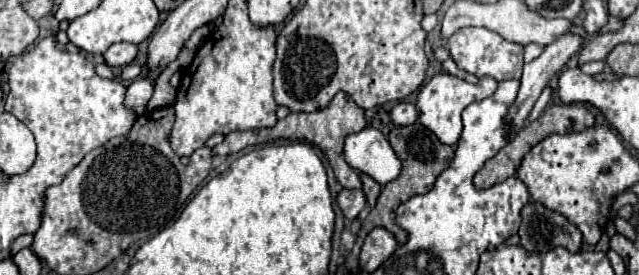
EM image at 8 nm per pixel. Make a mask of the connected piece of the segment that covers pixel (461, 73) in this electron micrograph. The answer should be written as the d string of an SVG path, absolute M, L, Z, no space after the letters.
M449 58L449 60L445 60L445 64L443 64L443 70L447 72L447 74L451 74L451 76L457 76L457 78L463 78L463 80L467 80L467 82L477 82L477 76L471 76L469 72L465 72L465 70L461 70L461 68L457 68L457 64Z

